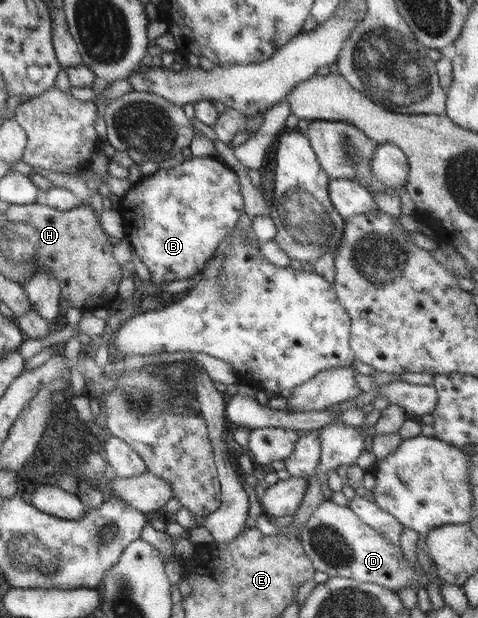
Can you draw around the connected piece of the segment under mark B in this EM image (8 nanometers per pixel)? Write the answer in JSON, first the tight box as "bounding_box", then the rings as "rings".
{"bounding_box":[116,156,244,286],"rings":[[[192,156],[191,159],[187,158],[180,165],[170,169],[160,169],[156,172],[142,176],[137,182],[131,185],[129,191],[121,196],[121,203],[116,208],[124,218],[123,225],[125,225],[126,235],[131,242],[132,249],[135,250],[139,259],[152,275],[152,283],[155,286],[159,286],[160,283],[166,281],[173,281],[178,279],[187,279],[193,277],[196,273],[202,271],[208,260],[214,257],[217,253],[217,247],[224,240],[227,240],[229,236],[235,231],[239,217],[244,212],[244,197],[241,191],[239,176],[232,170],[225,162],[220,159],[216,159],[213,156]]]}

